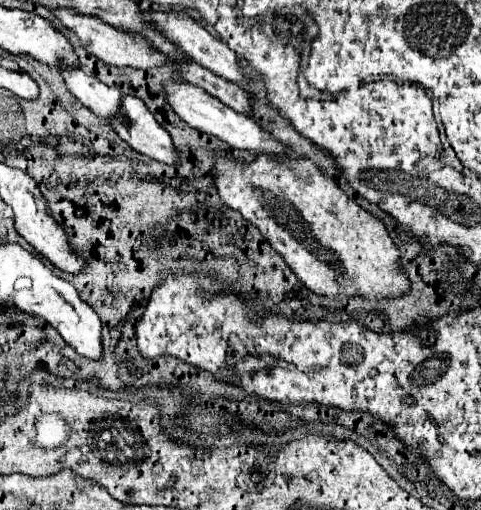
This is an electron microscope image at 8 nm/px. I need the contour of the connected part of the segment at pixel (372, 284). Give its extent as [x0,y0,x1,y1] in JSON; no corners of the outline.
[216,156,410,302]

